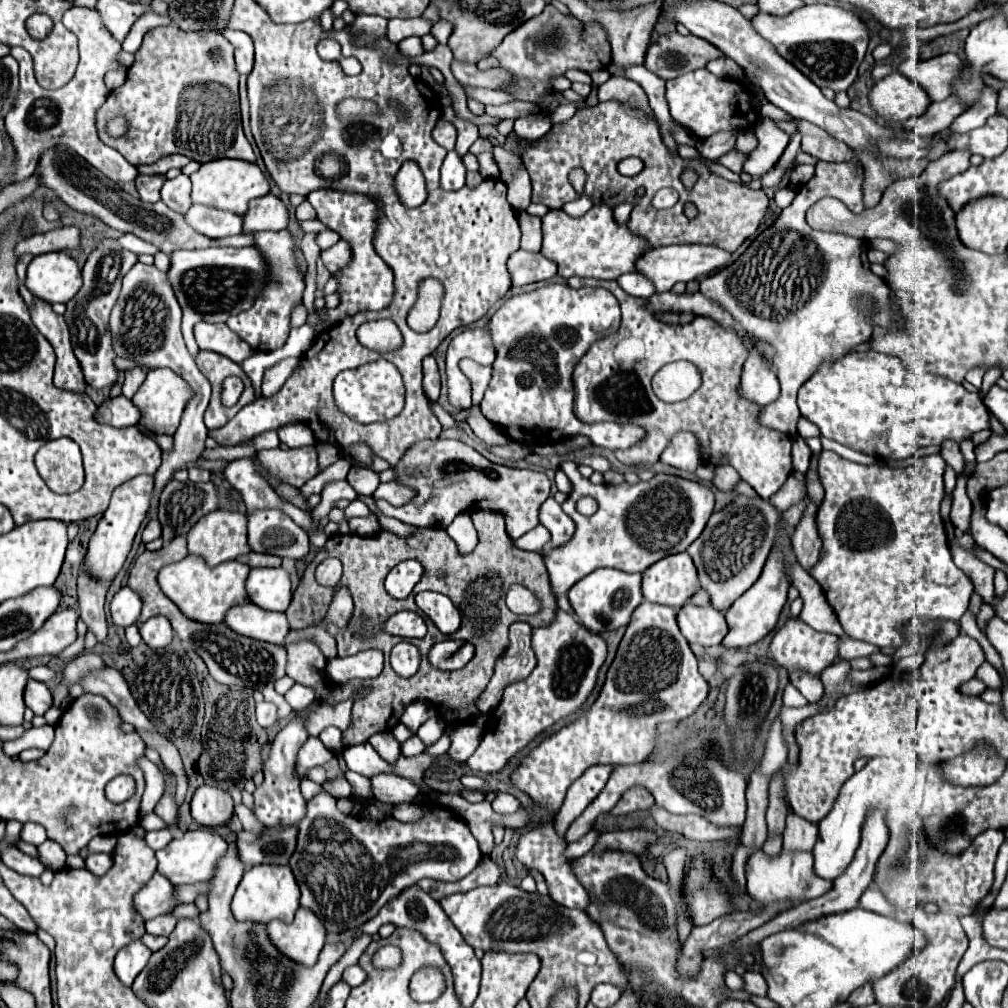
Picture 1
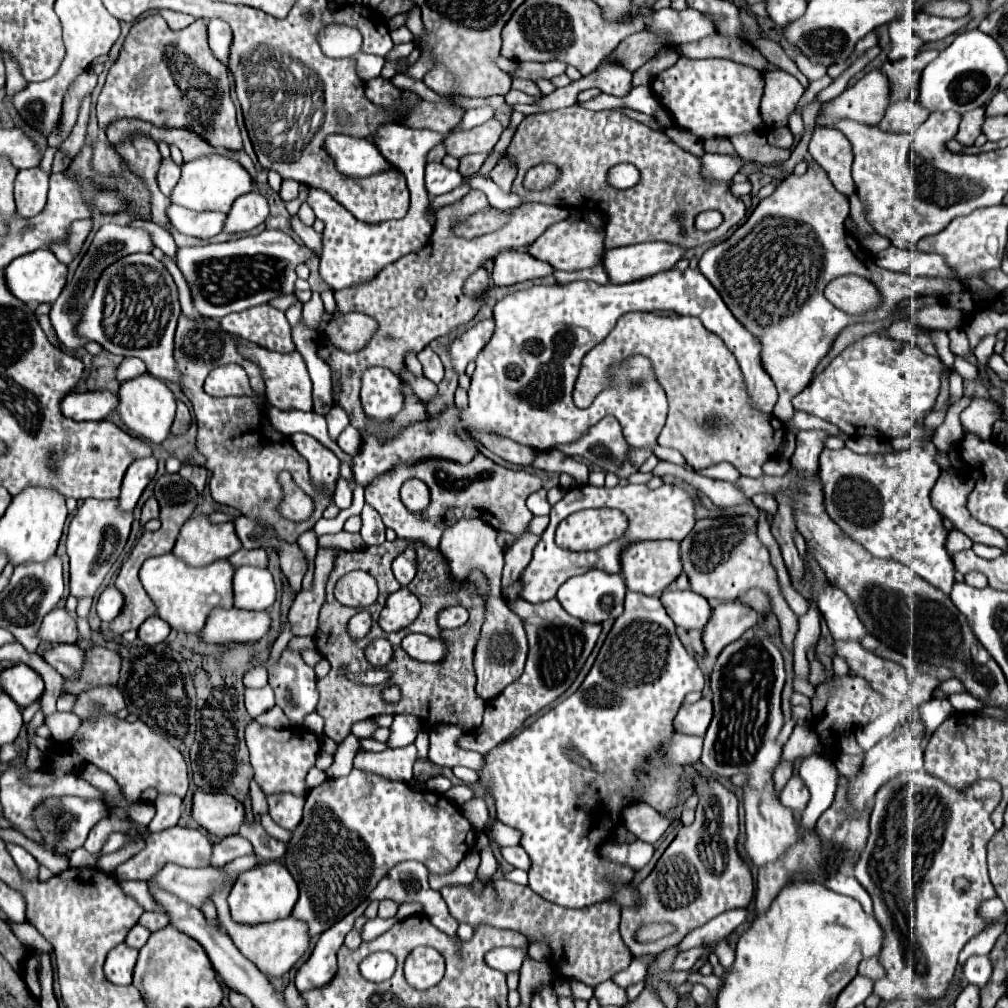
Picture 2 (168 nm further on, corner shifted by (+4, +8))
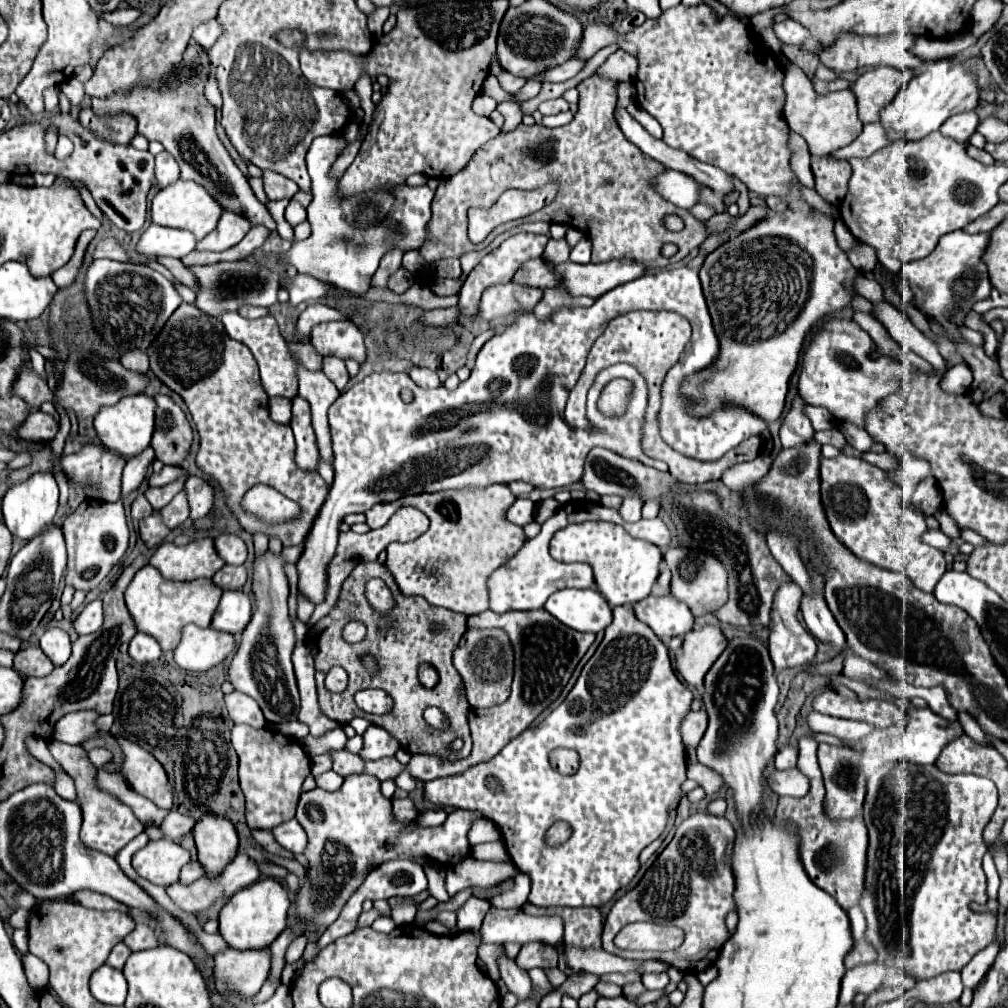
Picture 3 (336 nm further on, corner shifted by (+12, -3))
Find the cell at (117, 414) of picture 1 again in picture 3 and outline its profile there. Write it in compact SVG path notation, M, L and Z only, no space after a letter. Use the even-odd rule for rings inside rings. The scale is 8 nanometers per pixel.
M32 412L26 418L26 424L18 428L18 434L28 440L28 442L42 442L42 440L52 440L60 430L60 422L54 420L50 414L44 412Z

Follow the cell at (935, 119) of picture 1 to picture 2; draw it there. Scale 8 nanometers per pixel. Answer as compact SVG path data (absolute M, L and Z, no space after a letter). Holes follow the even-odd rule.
M906 99L888 105L886 115L876 127L886 133L914 133L914 129L918 129L918 125L926 121L926 117L926 109L922 109L914 99Z

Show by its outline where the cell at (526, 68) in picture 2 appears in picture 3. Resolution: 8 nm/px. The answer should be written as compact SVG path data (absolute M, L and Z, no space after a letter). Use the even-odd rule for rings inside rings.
M568 60L566 64L544 72L542 78L544 78L544 82L566 82L566 80L574 78L582 68L584 68L584 66L582 66L580 60Z

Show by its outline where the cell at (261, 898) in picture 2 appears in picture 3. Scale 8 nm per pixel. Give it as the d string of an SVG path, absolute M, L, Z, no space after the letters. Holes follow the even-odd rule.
M274 878L258 880L256 884L238 890L224 904L224 908L220 910L220 934L226 940L226 944L236 950L266 948L286 928L288 910L290 910L290 900L280 882L276 882Z

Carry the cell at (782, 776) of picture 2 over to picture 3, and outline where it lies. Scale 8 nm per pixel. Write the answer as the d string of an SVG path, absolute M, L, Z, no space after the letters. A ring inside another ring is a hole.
M786 746L784 750L780 750L780 752L776 754L774 766L776 766L776 770L790 770L790 768L796 768L796 758L798 758L798 750L792 748L792 746Z

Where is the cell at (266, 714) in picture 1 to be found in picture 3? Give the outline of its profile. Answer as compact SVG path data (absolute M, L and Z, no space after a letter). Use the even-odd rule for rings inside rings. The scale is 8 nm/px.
M232 692L226 696L226 708L230 718L236 724L248 724L252 728L264 728L266 720L262 716L260 706L256 704L256 700L252 700L250 696L242 694L242 692Z

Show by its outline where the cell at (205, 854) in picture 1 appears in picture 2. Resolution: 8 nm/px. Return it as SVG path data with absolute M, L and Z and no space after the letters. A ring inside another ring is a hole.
M176 825L176 827L164 829L160 833L150 833L146 837L146 847L140 853L136 853L132 859L128 859L126 863L118 865L112 875L118 881L128 881L128 879L148 881L166 863L176 863L182 867L206 867L206 865L210 865L210 855L212 855L212 843L206 839L206 835L202 831Z

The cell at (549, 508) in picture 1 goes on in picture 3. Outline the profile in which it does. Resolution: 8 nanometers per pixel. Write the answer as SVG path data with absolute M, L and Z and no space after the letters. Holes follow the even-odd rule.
M518 498L508 510L508 520L518 526L526 526L534 522L534 512L536 512L536 504L530 498Z

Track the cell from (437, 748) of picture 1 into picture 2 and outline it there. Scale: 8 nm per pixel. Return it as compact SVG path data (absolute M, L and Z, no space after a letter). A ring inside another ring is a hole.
M408 745L402 749L386 749L382 753L362 751L354 757L354 765L360 769L372 769L374 773L392 781L412 781L412 765L416 763L416 747Z

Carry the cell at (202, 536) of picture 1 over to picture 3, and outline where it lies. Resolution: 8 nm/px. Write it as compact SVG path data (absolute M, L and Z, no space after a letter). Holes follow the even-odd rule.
M198 536L186 546L160 544L150 564L168 580L196 580L212 578L226 562L218 556L212 536Z

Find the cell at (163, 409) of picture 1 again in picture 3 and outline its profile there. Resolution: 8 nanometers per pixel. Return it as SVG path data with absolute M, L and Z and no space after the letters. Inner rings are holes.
M148 394L124 396L120 402L112 406L102 406L94 418L94 428L108 450L118 452L124 458L136 456L150 446L154 434L154 418L156 418L156 400Z

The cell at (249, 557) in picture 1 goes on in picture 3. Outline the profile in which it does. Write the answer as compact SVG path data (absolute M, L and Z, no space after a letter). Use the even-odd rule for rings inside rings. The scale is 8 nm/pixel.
M224 566L222 570L218 570L214 574L214 584L218 584L222 590L230 590L230 588L242 588L248 580L248 572L246 566Z

